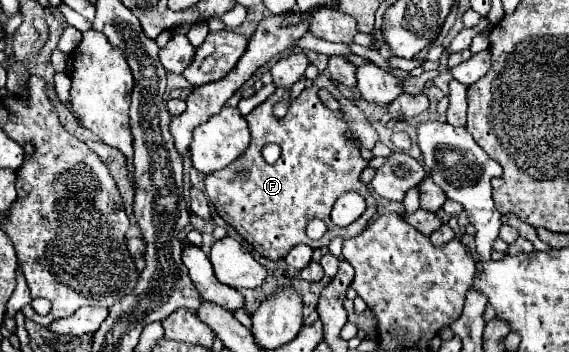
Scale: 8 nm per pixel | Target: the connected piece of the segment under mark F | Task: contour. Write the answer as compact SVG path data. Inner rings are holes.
M320 74L314 84L306 88L296 100L290 100L284 118L276 118L272 114L274 104L282 100L288 100L288 90L276 88L276 92L266 102L256 106L246 116L252 136L246 152L226 168L206 176L206 196L212 200L220 218L226 220L260 256L268 260L286 258L296 244L320 248L328 246L334 236L352 238L368 226L376 210L370 188L360 182L360 174L368 166L368 162L362 160L360 150L374 148L378 142L378 132L368 124L358 106L344 98L336 84L332 84L332 80L324 74ZM322 88L332 92L332 96L340 102L340 110L328 110L320 102L318 90ZM348 136L354 136L356 142ZM270 142L282 148L282 156L272 166L262 158L262 148ZM238 170L248 170L246 182L238 180ZM344 192L362 194L366 198L366 212L350 226L340 228L330 220L330 212L334 202ZM314 218L320 218L328 226L320 240L310 240L306 236L306 226Z

